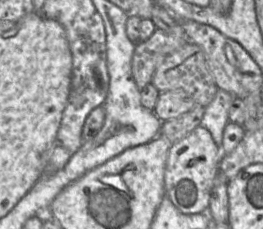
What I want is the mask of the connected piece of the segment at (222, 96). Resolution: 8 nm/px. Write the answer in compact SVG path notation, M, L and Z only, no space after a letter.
M218 89L214 99L205 107L205 112L200 126L206 128L212 135L218 150L219 163L225 155L222 140L226 124L229 122L228 110L234 96L223 90Z

